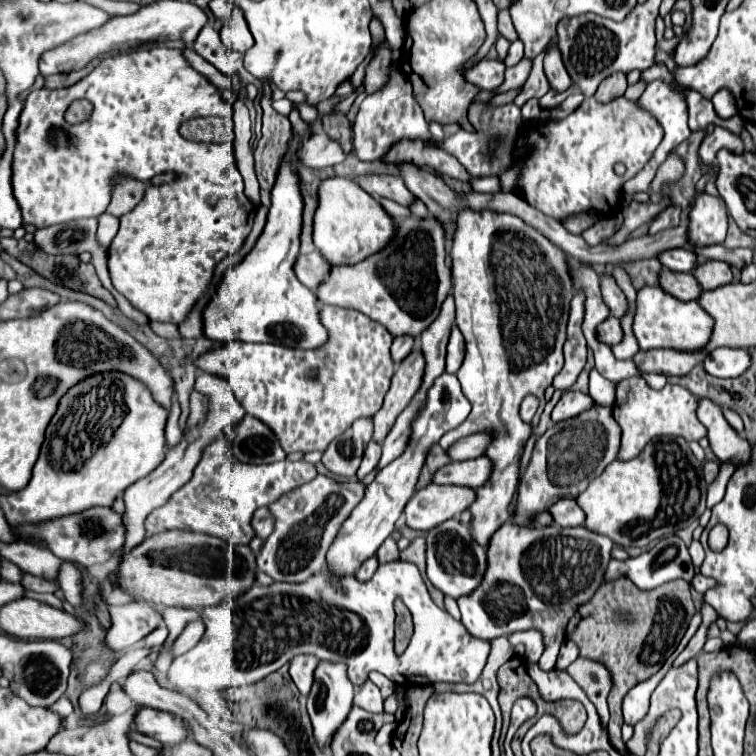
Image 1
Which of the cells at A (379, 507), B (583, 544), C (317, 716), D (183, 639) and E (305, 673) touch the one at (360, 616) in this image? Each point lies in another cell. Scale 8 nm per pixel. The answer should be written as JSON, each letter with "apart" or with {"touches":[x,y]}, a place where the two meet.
{"A":{"touches":[344,575]},"B":{"touches":[470,632]},"C":{"touches":[346,669]},"D":{"touches":[198,640]},"E":{"touches":[304,653]}}

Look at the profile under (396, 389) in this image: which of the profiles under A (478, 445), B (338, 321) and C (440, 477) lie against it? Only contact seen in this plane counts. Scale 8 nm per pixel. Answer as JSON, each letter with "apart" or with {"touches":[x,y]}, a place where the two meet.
{"A":"apart","B":{"touches":[386,392]},"C":"apart"}

